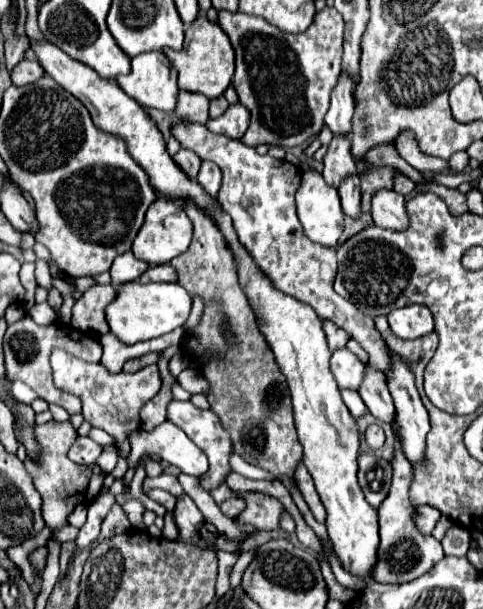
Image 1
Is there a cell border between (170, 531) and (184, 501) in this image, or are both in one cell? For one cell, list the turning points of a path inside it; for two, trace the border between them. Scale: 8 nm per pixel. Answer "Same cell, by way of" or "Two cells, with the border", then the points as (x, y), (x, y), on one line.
Two cells, with the border (173, 511), (176, 525), (180, 530), (180, 536), (177, 538), (177, 540)

